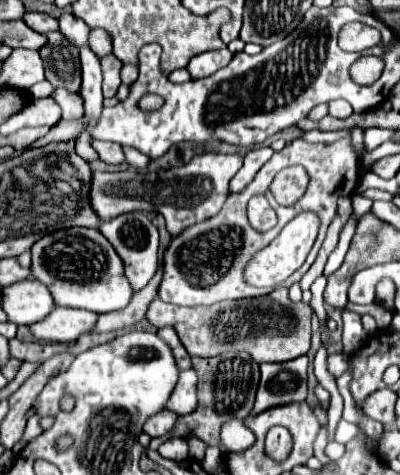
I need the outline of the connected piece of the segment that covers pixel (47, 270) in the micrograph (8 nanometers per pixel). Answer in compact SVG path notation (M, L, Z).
M69 227L55 231L39 239L39 245L35 245L31 253L33 277L51 289L51 295L59 307L87 309L103 315L125 309L133 297L133 287L125 277L123 259L99 229Z

